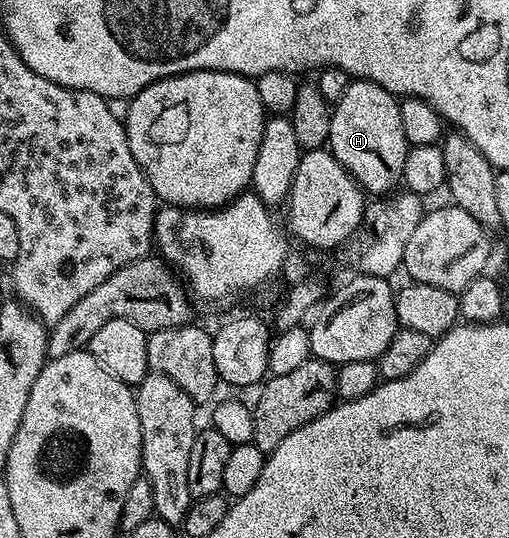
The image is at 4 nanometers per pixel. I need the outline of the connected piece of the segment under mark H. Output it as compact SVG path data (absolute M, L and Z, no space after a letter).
M353 79L346 86L346 94L342 94L342 98L335 101L332 108L327 147L330 149L332 156L338 158L338 162L355 178L356 183L360 185L365 193L391 193L393 191L391 188L395 184L399 185L404 179L406 154L410 147L406 134L402 134L400 100L374 82Z

